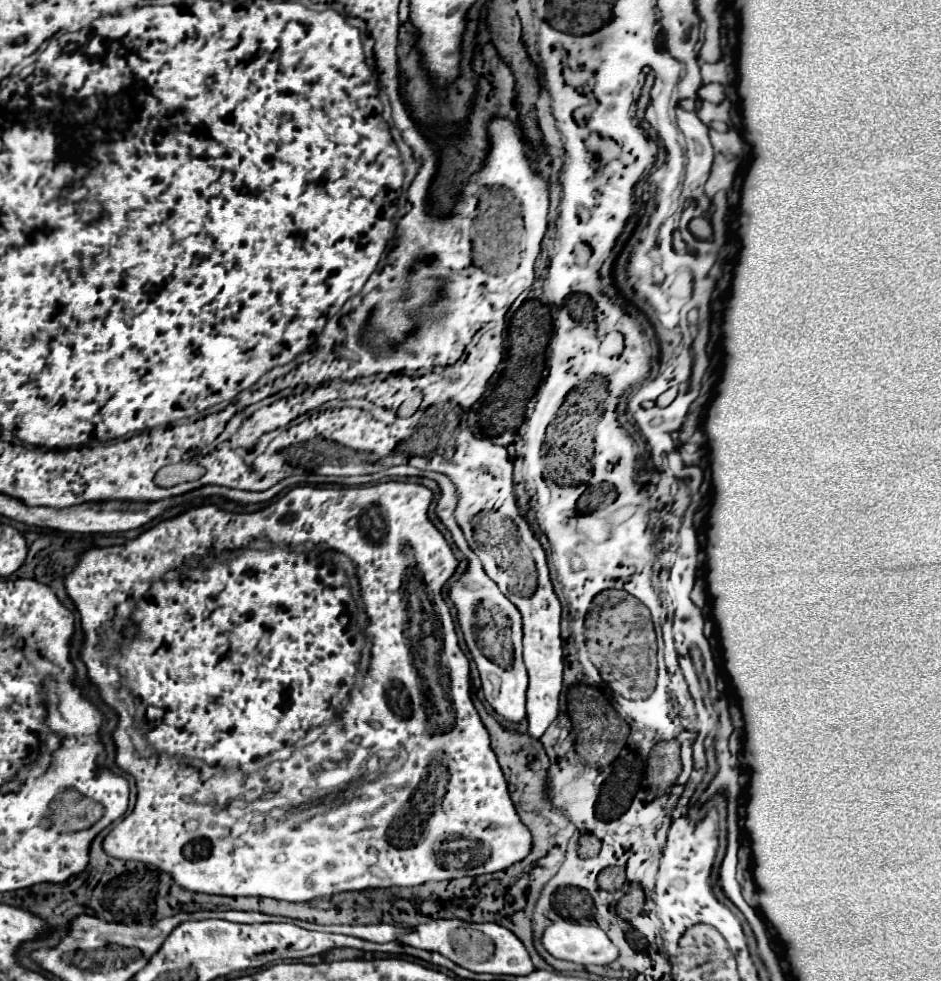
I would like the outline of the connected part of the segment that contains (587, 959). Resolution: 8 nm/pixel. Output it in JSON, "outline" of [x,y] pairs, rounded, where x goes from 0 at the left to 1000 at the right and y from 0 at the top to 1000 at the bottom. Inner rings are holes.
{"outline":[[[607,938],[588,940],[575,956],[579,968],[611,983],[647,983],[658,975],[656,964],[637,944],[620,944]]]}

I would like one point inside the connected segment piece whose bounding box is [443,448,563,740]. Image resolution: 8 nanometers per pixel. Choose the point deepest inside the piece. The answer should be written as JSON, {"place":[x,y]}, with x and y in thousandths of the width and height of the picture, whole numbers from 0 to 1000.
{"place":[544,568]}

